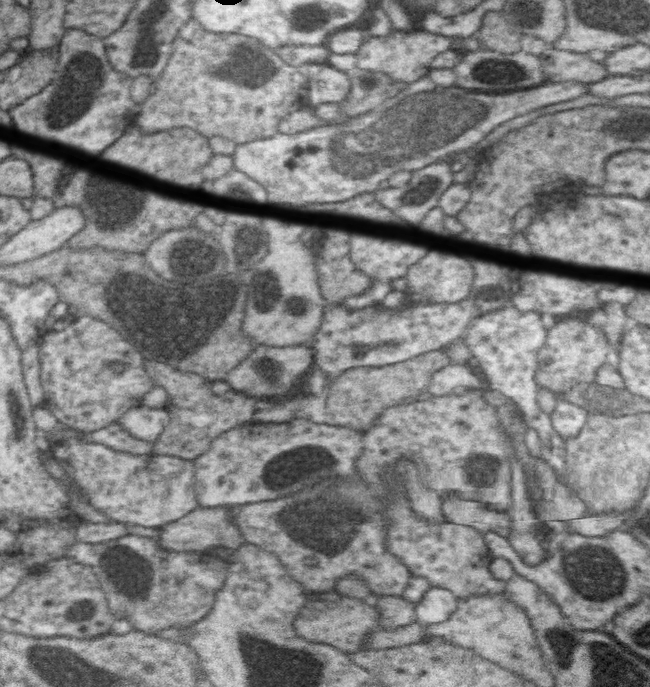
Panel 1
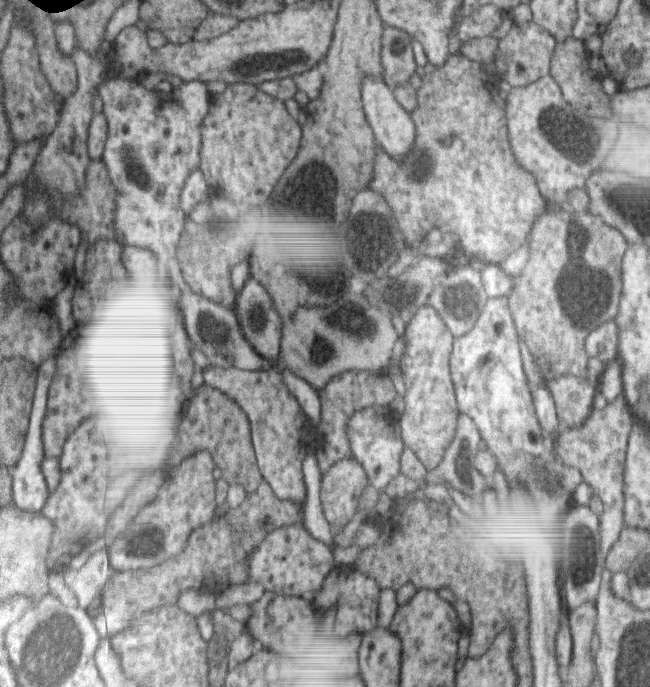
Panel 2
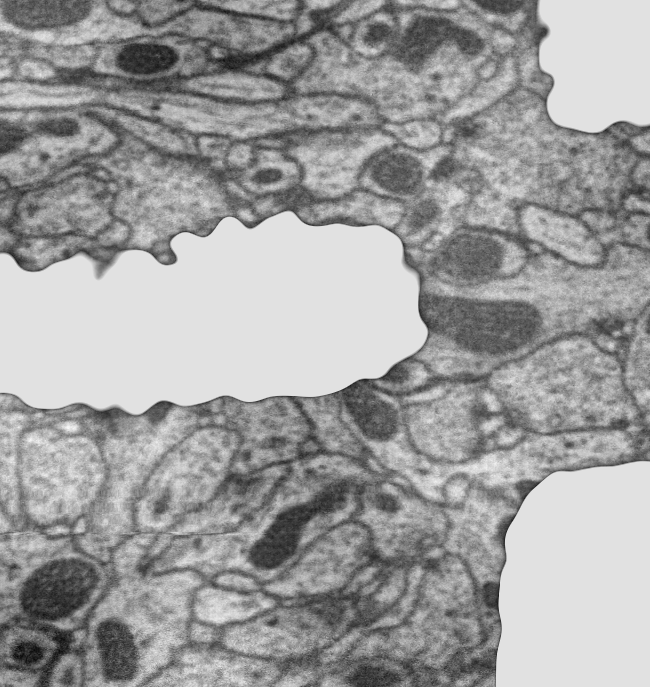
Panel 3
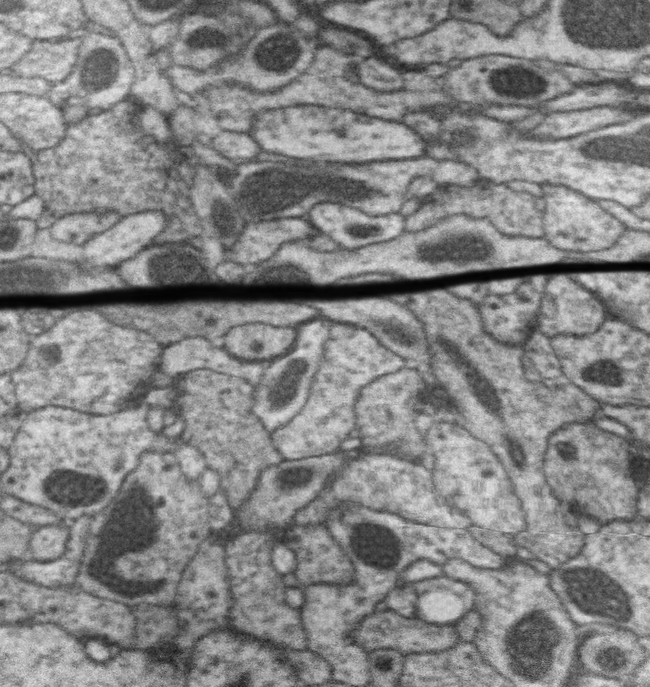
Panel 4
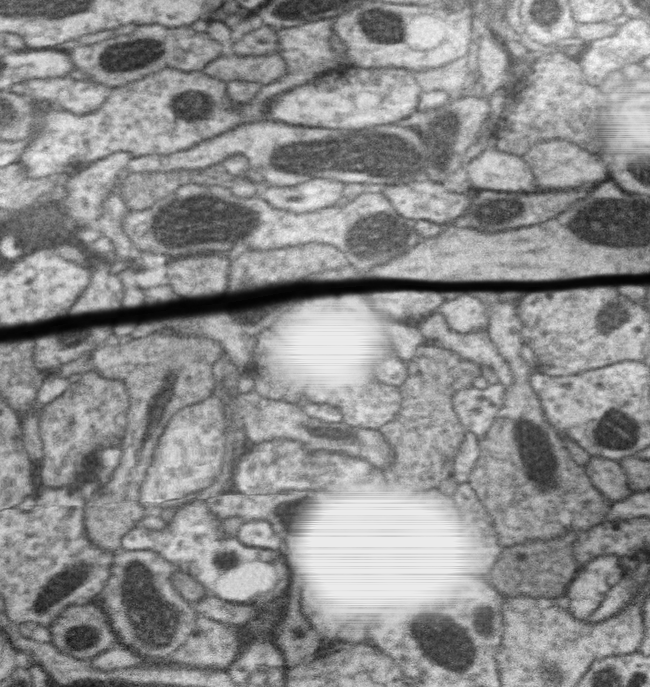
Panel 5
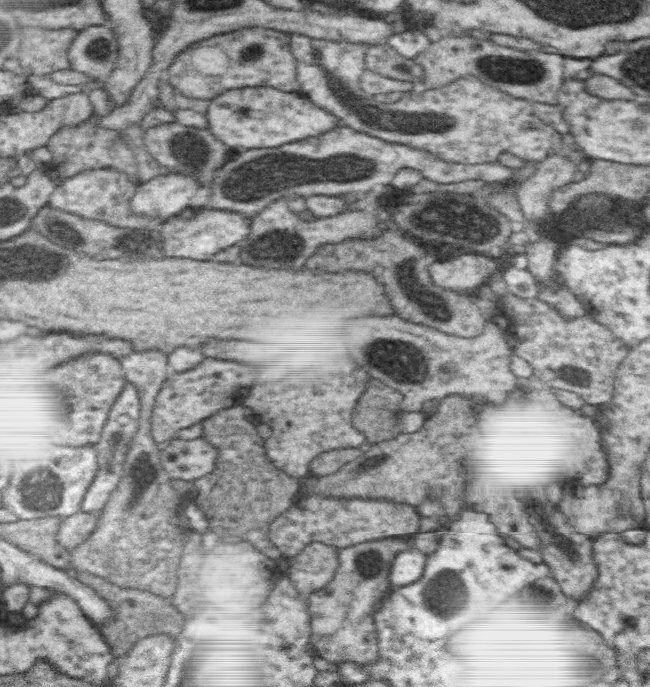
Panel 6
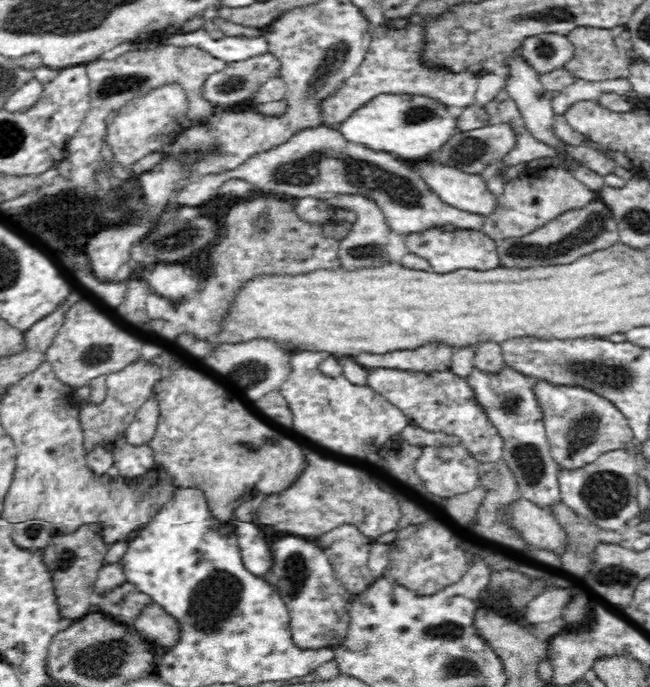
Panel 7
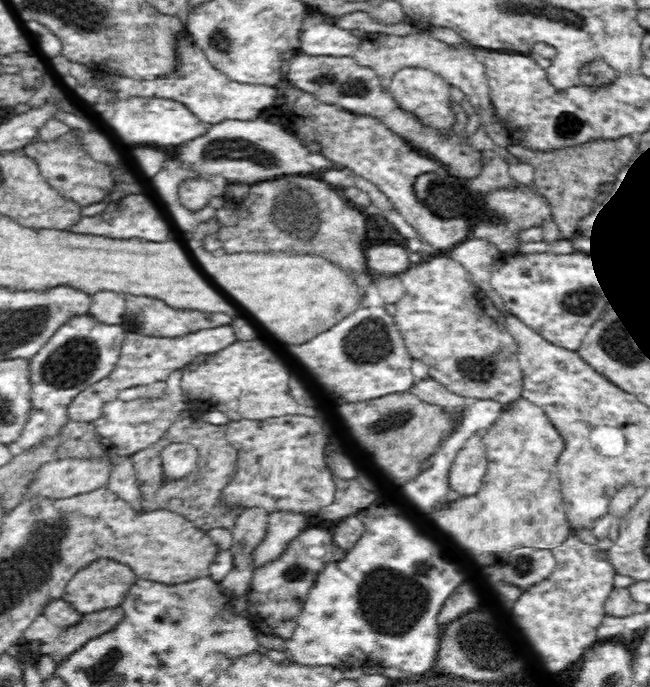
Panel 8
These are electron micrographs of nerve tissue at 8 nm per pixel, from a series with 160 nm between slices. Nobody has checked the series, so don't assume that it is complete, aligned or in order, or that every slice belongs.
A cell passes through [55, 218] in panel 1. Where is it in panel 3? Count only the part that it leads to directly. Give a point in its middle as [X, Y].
[567, 237]

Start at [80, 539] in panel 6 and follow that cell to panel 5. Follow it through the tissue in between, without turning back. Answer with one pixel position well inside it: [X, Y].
[607, 477]

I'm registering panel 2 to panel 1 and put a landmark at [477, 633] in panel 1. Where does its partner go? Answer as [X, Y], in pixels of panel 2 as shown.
[0, 535]

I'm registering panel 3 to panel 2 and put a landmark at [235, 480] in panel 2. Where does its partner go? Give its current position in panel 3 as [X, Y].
[227, 402]

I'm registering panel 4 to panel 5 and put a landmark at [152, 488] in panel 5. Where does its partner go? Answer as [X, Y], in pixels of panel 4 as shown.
[519, 519]

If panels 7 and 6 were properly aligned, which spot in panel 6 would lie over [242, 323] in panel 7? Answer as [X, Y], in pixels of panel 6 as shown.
[396, 307]

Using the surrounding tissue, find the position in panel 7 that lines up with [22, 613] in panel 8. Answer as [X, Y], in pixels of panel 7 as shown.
[566, 621]

